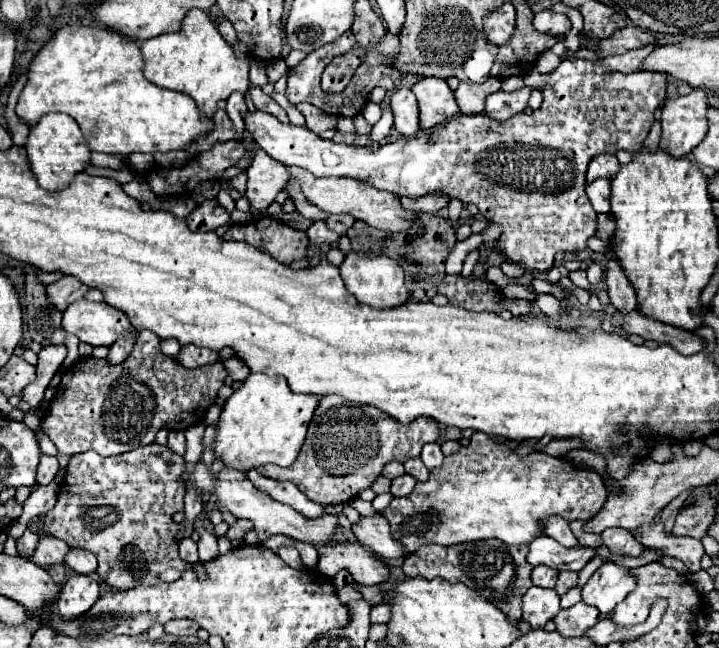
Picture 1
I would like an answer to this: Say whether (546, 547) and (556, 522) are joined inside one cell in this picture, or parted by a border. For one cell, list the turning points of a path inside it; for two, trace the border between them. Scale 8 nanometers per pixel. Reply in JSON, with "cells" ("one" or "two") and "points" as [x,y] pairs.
{"cells":"two","points":[[543,534],[547,534],[549,537],[554,538],[554,540],[560,542],[562,546],[574,547],[579,545]]}

